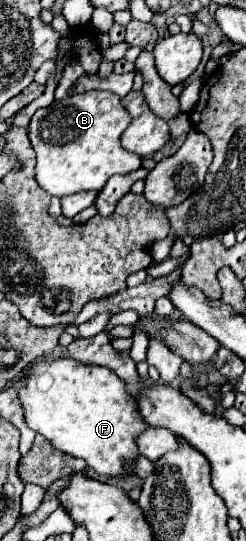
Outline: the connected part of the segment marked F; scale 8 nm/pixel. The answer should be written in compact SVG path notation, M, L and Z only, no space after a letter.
M44 358L22 372L20 380L24 384L18 390L18 400L28 428L42 434L56 450L86 460L102 476L126 474L124 460L132 462L138 452L148 460L158 460L158 456L178 448L176 436L166 428L146 426L142 422L134 396L126 392L126 382L118 380L104 366L84 364L72 358Z

